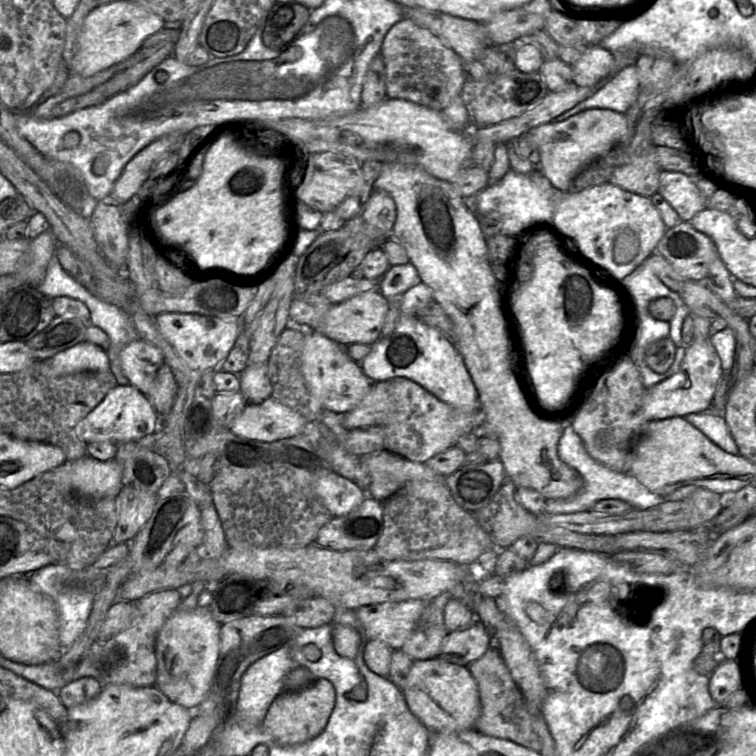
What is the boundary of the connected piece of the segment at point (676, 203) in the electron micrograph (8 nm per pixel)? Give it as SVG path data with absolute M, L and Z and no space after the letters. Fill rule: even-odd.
M662 170L660 173L659 193L673 207L684 222L689 222L696 213L705 209L707 207L707 200L709 199L701 195L695 179L681 172L667 170Z

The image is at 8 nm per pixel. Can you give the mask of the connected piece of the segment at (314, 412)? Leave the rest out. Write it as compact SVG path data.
M286 328L280 335L267 360L268 373L272 384L272 397L285 406L300 413L308 422L320 418L324 410L320 402L311 393L301 370L301 354L306 331L312 329Z

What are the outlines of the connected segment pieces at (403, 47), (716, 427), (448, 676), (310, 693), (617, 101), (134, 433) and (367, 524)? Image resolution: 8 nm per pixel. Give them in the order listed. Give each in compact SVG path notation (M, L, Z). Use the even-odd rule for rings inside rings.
M406 17L388 31L381 45L380 55L385 65L386 97L390 99L406 100L433 110L443 111L455 97L461 95L466 83L462 59L439 37Z
M707 412L690 413L683 417L699 429L705 436L721 449L733 455L739 455L739 448L733 439L723 415L708 414Z
M439 657L415 660L401 691L411 712L430 731L455 733L474 729L480 714L480 696L477 683L466 666Z
M317 678L301 690L282 692L276 697L267 711L262 726L277 744L291 746L305 743L325 729L335 701L336 694L332 683L324 678Z
M635 65L617 69L604 85L591 97L583 100L551 122L564 121L589 109L607 109L625 114L640 92L638 73Z
M117 385L104 399L75 427L78 437L86 443L112 441L116 444L136 442L139 439L160 432L162 417L141 391L130 385Z
M369 496L347 516L332 517L314 543L336 551L371 550L383 531L384 503Z

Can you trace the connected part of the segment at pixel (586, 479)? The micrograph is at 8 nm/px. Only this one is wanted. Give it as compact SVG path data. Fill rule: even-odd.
M570 424L565 427L560 438L558 444L558 456L564 463L575 469L581 475L583 486L577 494L570 498L546 500L544 513L548 514L571 514L590 511L596 502L607 499L622 500L632 505L634 509L646 510L650 507L661 504L664 501L682 500L697 489L697 486L686 485L678 488L665 497L651 492L630 473L613 471L594 460L586 451L582 439L573 430Z

